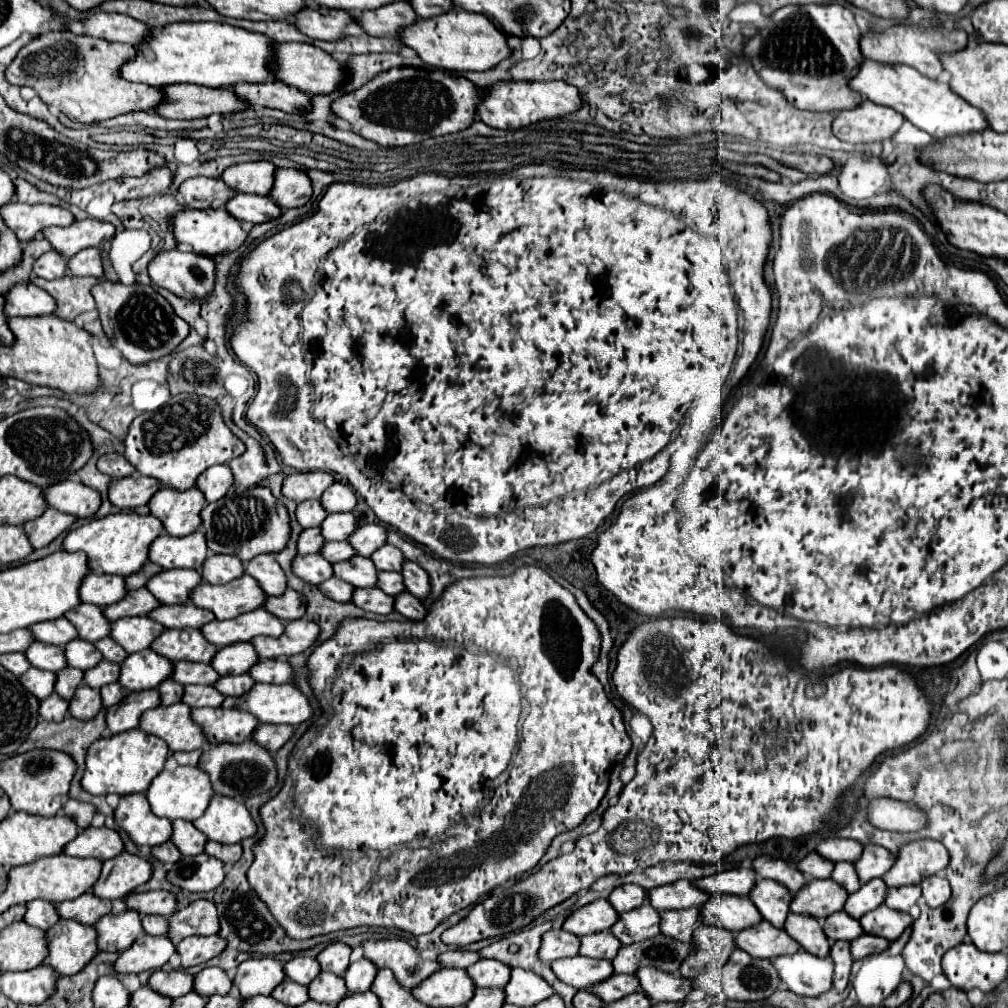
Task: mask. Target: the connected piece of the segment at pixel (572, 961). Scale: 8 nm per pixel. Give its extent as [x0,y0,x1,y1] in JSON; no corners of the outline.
[551,954,613,990]

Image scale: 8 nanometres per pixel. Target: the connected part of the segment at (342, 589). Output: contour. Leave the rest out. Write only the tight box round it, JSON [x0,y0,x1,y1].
[317,576,351,602]

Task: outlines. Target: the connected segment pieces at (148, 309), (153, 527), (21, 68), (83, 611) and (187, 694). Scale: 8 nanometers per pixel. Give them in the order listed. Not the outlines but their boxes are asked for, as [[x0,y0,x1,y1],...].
[[93,282,191,364],[63,512,161,576],[5,30,165,124],[65,604,109,642],[181,686,223,708]]

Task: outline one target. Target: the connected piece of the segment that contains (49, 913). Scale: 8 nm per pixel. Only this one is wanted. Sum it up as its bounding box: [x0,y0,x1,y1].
[23,900,59,930]

